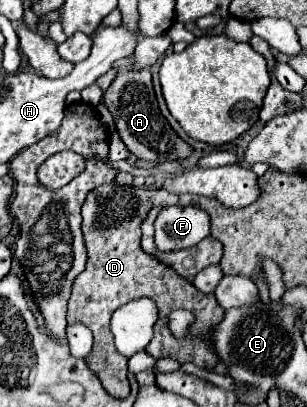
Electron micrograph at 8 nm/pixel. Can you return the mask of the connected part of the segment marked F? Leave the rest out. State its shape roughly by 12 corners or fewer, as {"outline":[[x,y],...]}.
{"outline":[[195,206],[163,208],[155,220],[161,252],[193,248],[209,236]]}

